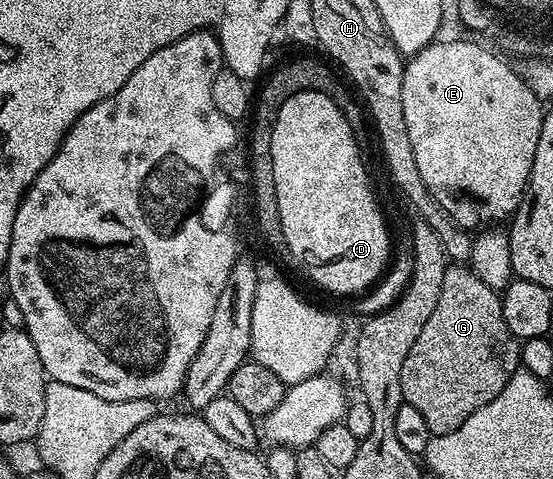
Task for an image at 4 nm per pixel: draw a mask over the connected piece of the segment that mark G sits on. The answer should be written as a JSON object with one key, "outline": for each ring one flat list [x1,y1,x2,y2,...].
{"outline":[[450,263,443,274,439,302,431,318,427,318,423,330,419,330,415,346,411,346,411,350,407,350,407,358,403,358,401,394,404,403,419,410,419,415,427,421,427,430,431,430,433,437,451,434,459,430,459,426,463,426,463,422,467,422,475,410,487,406,491,398,499,398,499,390,507,386,509,379,520,368,521,346,517,336,507,330,498,289,487,286,487,282,481,281,472,268]]}

